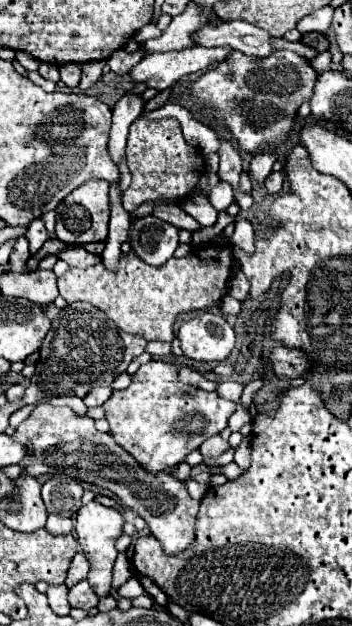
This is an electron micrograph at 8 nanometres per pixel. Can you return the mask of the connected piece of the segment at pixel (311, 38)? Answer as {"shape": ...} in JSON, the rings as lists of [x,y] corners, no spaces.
{"shape":[[[308,32],[308,34],[302,36],[302,42],[316,48],[318,52],[326,52],[330,48],[330,42],[328,42],[324,32]]]}

